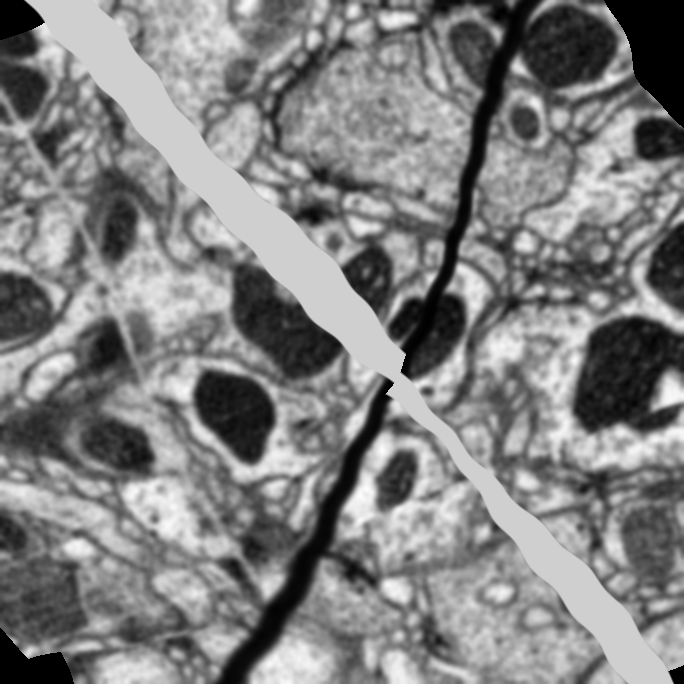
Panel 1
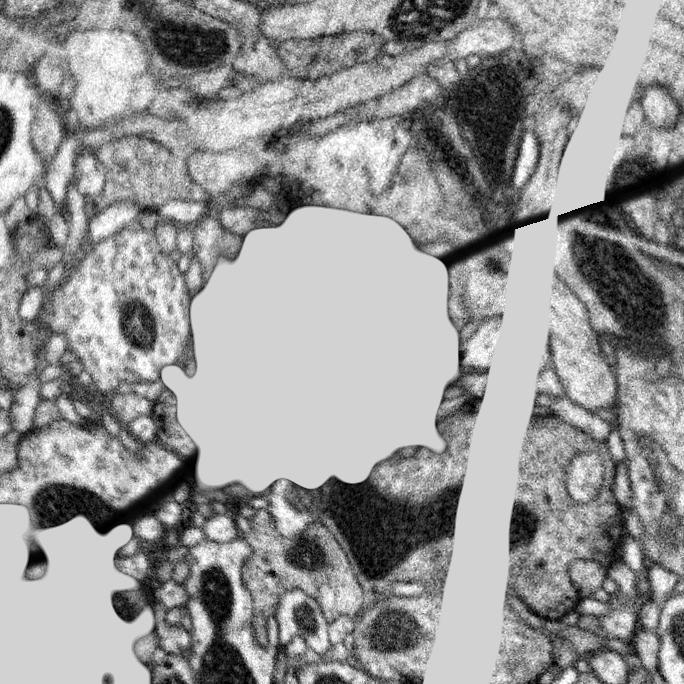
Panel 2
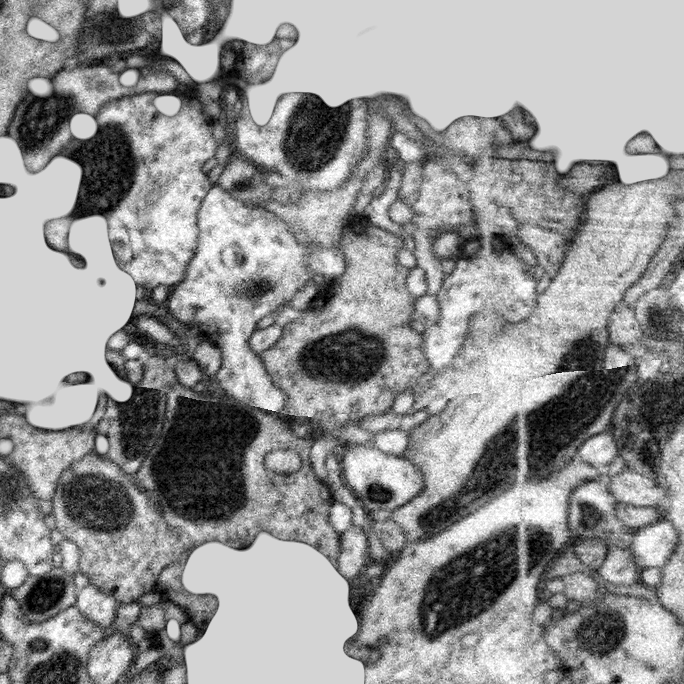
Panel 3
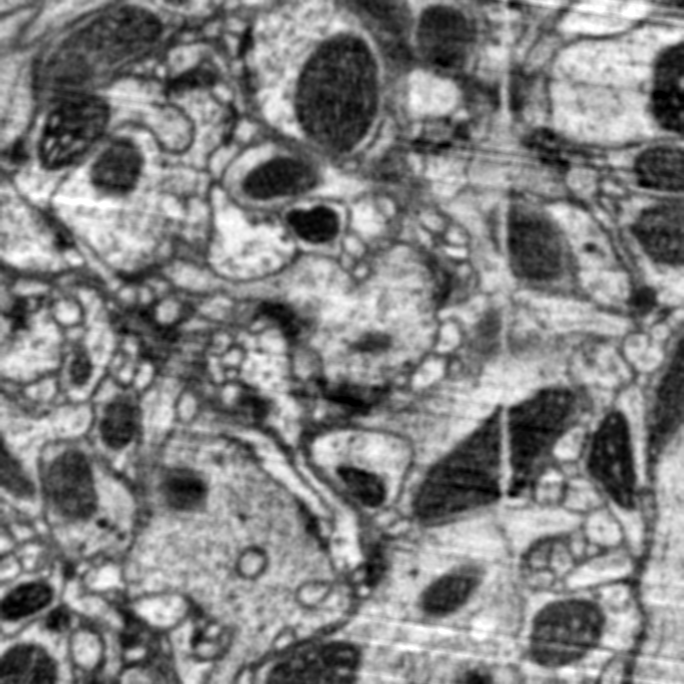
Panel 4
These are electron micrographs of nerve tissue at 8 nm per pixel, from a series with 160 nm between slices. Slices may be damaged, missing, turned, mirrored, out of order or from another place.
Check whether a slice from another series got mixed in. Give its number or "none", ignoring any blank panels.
none

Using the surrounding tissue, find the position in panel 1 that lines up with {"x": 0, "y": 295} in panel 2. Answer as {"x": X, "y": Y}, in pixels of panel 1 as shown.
{"x": 511, "y": 619}

